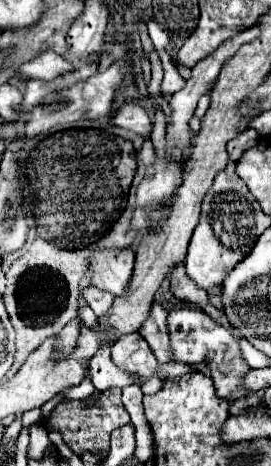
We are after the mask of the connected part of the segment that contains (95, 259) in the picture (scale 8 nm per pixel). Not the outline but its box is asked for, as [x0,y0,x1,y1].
[89,247,135,295]

